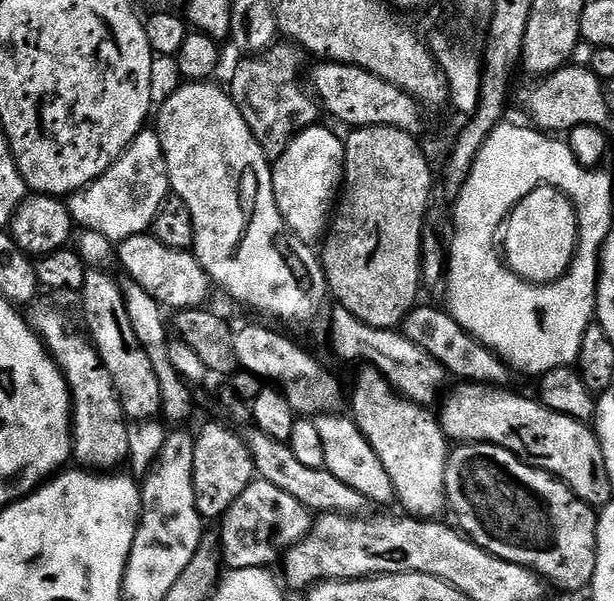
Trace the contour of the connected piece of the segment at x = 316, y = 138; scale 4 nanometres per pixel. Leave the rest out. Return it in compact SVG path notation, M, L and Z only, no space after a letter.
M316 124L297 133L272 165L276 207L287 230L297 240L299 237L302 241L321 242L325 238L344 181L346 147L343 138L322 128L321 124Z

